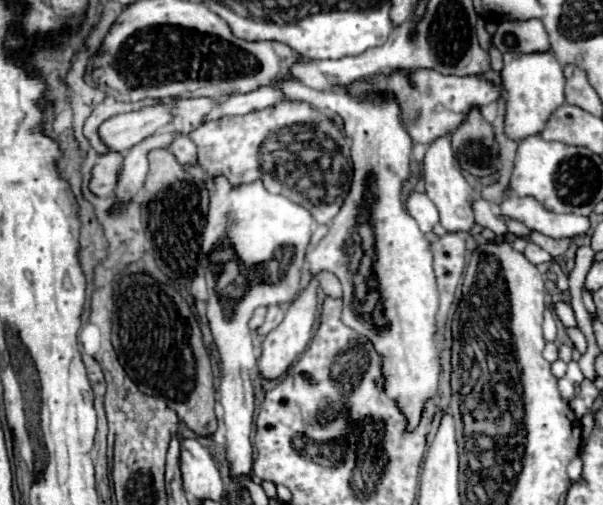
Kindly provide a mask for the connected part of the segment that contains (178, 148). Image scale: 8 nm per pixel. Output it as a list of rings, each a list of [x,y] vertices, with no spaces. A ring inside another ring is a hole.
[[[186,134],[178,136],[178,140],[174,140],[174,144],[170,146],[170,150],[174,152],[174,156],[178,158],[180,164],[192,164],[192,166],[196,166],[196,162],[198,162],[198,150],[196,150],[196,144],[190,140],[190,136],[186,136]]]

